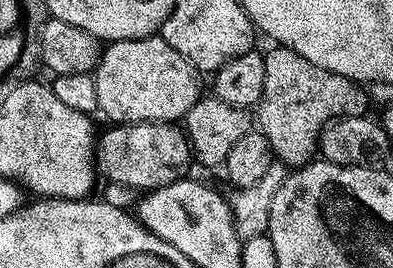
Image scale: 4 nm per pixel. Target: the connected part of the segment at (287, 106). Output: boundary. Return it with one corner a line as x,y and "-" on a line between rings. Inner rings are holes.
275,45
270,49
274,50
265,51
264,54
264,92
256,107
256,126
268,140
277,161
285,163
288,168
305,166
315,157
318,138
327,122
336,118
363,116
367,113
366,94
362,91
365,89
350,78
340,76
336,72
328,72
312,64
312,60
304,60
304,56
286,46

